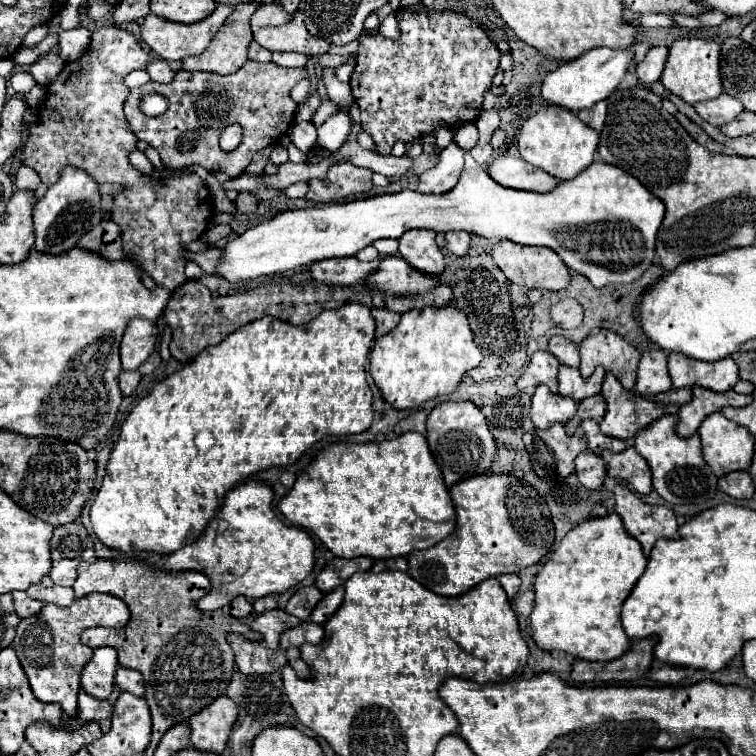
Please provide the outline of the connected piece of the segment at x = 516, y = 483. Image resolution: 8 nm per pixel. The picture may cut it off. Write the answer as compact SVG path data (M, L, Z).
M479 474L451 486L449 494L457 512L455 530L437 546L417 550L407 556L409 576L415 578L425 588L429 588L431 592L441 596L459 596L477 586L479 582L493 578L497 574L513 574L513 572L517 574L521 568L539 562L553 546L555 530L551 524L549 508L537 494L537 490L533 490L533 486L527 484L525 480L507 474Z

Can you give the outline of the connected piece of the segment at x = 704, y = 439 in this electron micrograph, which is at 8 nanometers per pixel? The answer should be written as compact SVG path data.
M721 412L707 416L699 426L703 460L715 476L747 470L753 458L753 436Z

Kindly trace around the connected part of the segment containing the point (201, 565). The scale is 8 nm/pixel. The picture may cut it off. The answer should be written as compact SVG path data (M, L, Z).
M255 480L237 484L225 496L215 518L201 536L167 556L167 570L199 570L211 580L211 590L197 602L201 610L217 610L243 594L247 598L263 598L281 594L299 584L313 570L313 540L297 526L281 522L271 510L271 486Z

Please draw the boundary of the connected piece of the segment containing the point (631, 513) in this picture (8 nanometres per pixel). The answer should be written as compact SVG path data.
M615 486L615 512L621 516L627 532L637 538L649 556L659 538L677 538L677 518L669 506L645 504L625 486Z

